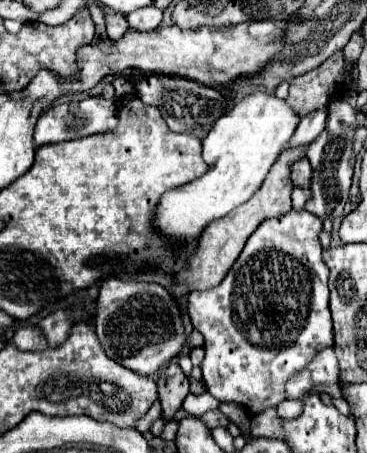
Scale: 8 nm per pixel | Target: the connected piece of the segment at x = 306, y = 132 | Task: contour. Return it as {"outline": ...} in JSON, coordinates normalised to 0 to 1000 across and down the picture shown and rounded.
{"outline":[[[888,241],[839,249],[817,267],[817,276],[807,280],[807,298],[796,298],[796,311],[785,316],[785,325],[774,325],[774,329],[796,329],[796,325],[812,325],[812,320],[850,316],[883,289],[883,272],[888,272]]]}

